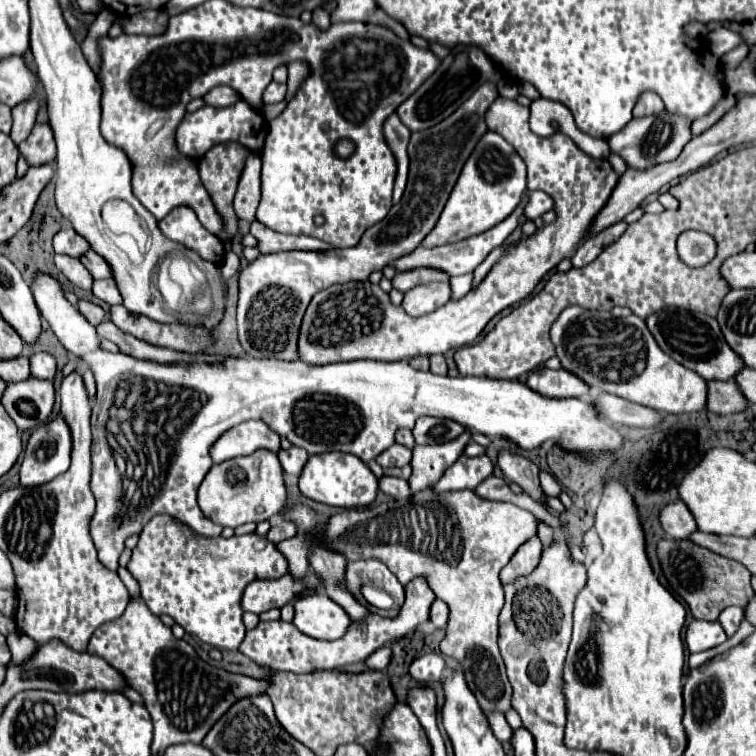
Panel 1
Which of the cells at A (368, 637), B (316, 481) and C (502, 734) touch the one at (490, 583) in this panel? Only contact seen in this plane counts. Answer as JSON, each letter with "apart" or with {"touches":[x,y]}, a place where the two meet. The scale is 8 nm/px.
{"A":{"touches":[425,583]},"B":{"touches":[359,506]},"C":{"touches":[494,710]}}

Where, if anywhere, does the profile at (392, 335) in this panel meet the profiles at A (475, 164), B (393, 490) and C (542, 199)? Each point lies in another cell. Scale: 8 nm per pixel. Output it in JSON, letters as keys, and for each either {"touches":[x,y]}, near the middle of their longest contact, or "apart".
{"A":{"touches":[515,151]},"B":"apart","C":{"touches":[545,193]}}

